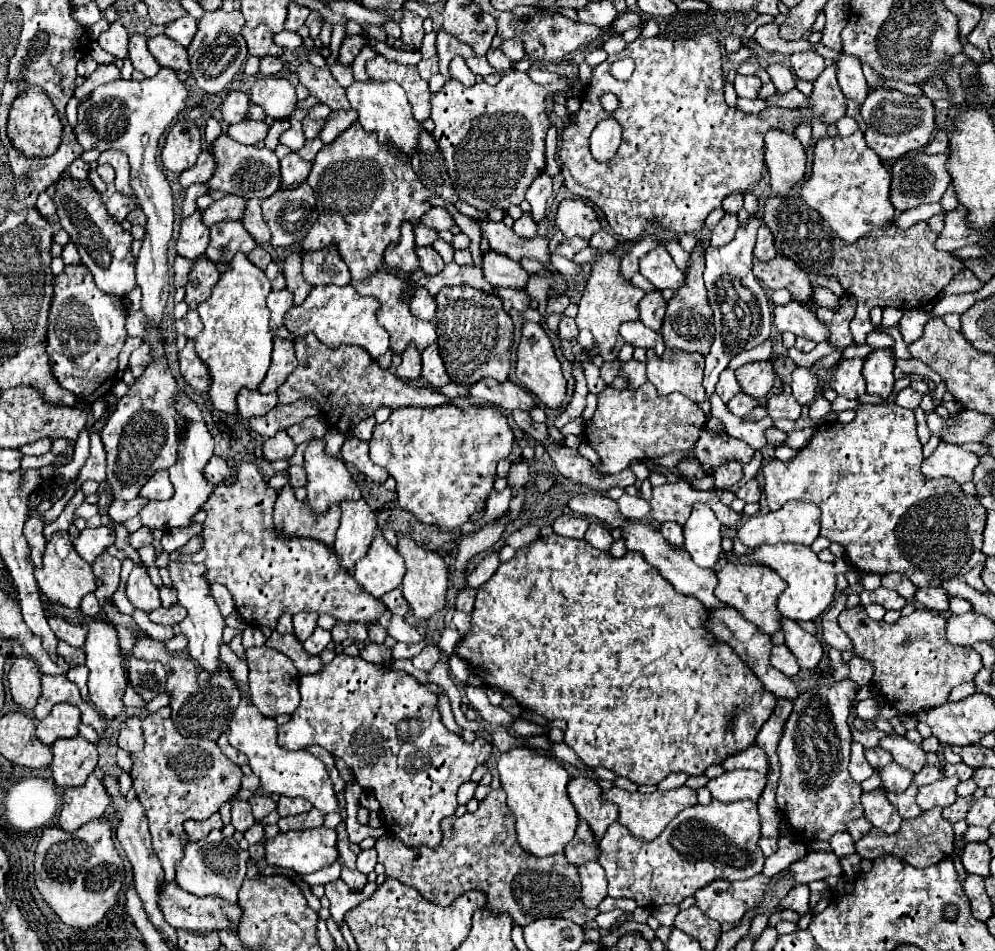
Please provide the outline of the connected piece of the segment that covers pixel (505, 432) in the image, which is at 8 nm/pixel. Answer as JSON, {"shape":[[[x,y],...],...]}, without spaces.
{"shape":[[[438,405],[426,409],[396,409],[384,423],[376,423],[370,439],[370,459],[382,465],[396,479],[396,495],[402,509],[416,515],[424,525],[458,529],[474,513],[486,509],[490,491],[494,489],[496,465],[512,451],[514,435],[504,417],[494,407],[470,407],[468,411],[456,405]]]}

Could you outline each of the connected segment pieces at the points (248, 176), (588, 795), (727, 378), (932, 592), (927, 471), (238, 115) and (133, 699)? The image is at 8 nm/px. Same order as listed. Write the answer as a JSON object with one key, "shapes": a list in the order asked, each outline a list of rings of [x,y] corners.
{"shapes":[[[[220,135],[214,139],[214,143],[210,145],[210,149],[216,155],[216,171],[212,175],[212,179],[208,181],[210,189],[220,189],[224,193],[232,193],[244,199],[266,199],[270,197],[278,187],[280,187],[280,165],[276,155],[262,147],[254,147],[254,145],[242,145],[234,139],[230,139],[228,135]]],[[[576,777],[568,783],[568,795],[582,819],[588,821],[594,837],[600,841],[610,823],[618,817],[618,807],[602,799],[602,789],[594,779]]],[[[724,369],[720,373],[720,381],[716,383],[716,393],[722,397],[724,403],[728,403],[738,391],[740,391],[740,385],[738,385],[734,369]]],[[[928,587],[928,589],[918,589],[916,591],[916,601],[920,605],[936,611],[936,613],[946,613],[950,597],[948,597],[948,591],[944,591],[944,589]]],[[[940,441],[940,445],[934,449],[934,453],[924,459],[922,473],[926,477],[952,477],[958,483],[972,481],[972,471],[978,463],[978,455],[964,451],[962,447],[956,447],[952,443]]],[[[232,91],[222,103],[222,121],[224,123],[240,123],[248,119],[250,99],[246,93]]],[[[128,683],[128,687],[126,687],[126,695],[124,695],[124,705],[126,707],[144,707],[146,703],[140,699],[140,695],[136,695],[136,691],[134,691],[134,687]]]]}

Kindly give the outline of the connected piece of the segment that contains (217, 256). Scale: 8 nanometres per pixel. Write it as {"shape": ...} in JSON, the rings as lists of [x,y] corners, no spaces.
{"shape":[[[220,221],[210,227],[210,245],[206,257],[216,263],[228,263],[236,251],[248,255],[256,247],[252,235],[244,229],[242,221]]]}

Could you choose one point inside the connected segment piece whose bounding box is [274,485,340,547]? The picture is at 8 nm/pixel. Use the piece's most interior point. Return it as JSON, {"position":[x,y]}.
{"position":[292,518]}

